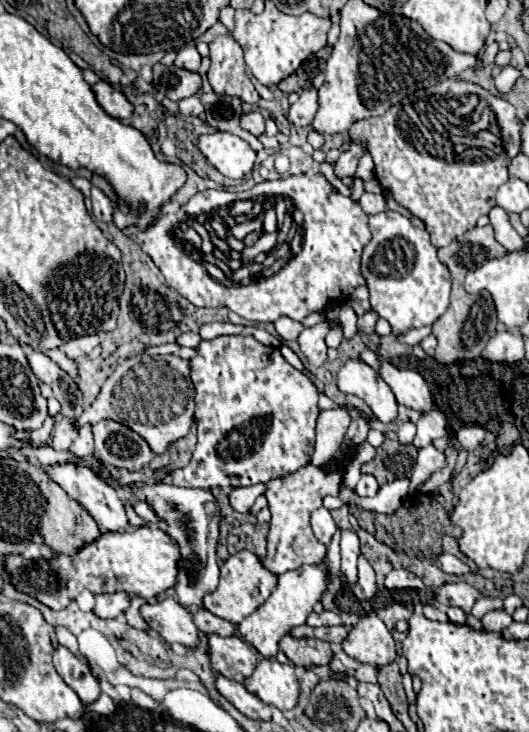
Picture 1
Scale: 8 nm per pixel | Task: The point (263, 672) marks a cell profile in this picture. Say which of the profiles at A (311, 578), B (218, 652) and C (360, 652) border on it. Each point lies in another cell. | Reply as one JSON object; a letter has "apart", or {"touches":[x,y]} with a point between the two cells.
{"A":{"touches":[267,658]},"B":{"touches":[252,671]},"C":"apart"}

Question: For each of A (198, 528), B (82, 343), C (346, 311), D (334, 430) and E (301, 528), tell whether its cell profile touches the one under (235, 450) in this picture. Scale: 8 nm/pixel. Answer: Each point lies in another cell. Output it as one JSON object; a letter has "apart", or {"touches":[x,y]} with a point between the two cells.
{"A":{"touches":[183,485]},"B":"apart","C":"apart","D":{"touches":[314,436]},"E":{"touches":[288,473]}}

